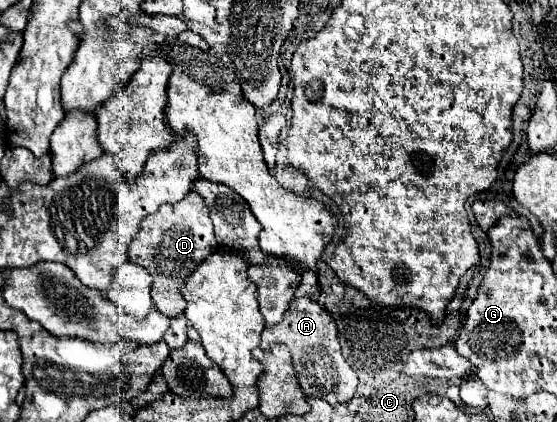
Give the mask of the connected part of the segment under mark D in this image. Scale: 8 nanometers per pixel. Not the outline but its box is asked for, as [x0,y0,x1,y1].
[129,190,217,318]

